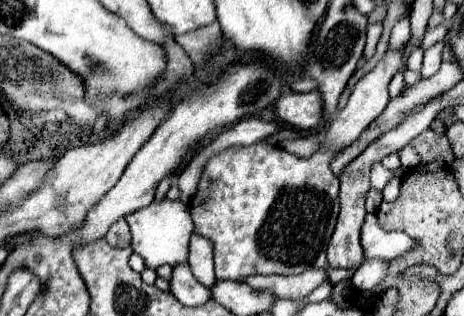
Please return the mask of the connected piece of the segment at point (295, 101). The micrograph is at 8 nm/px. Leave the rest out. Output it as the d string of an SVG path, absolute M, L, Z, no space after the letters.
M317 90L305 94L285 94L275 104L275 116L297 130L313 130L323 122L321 96Z

